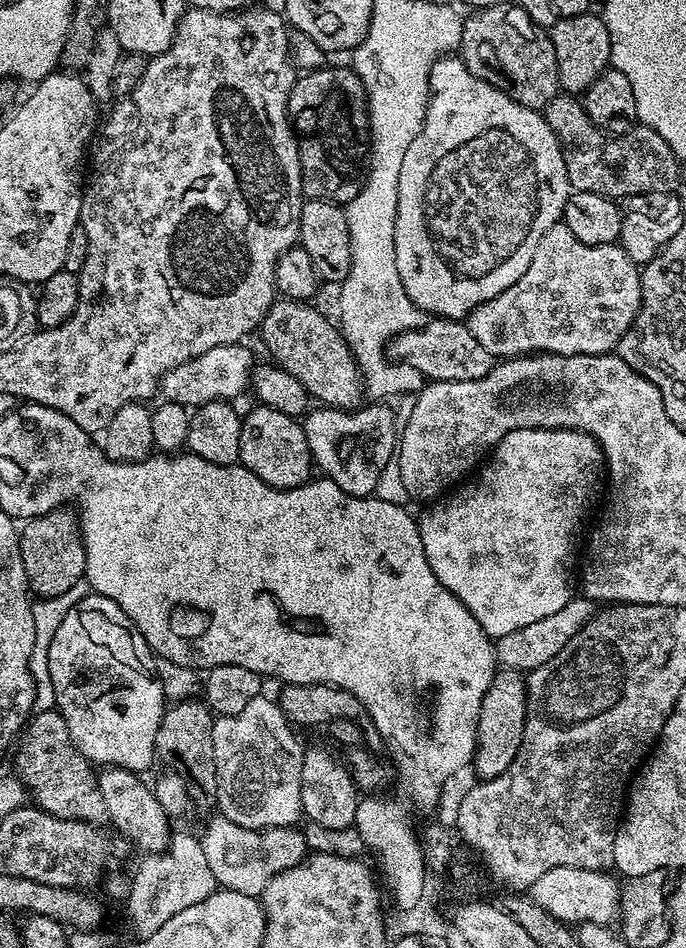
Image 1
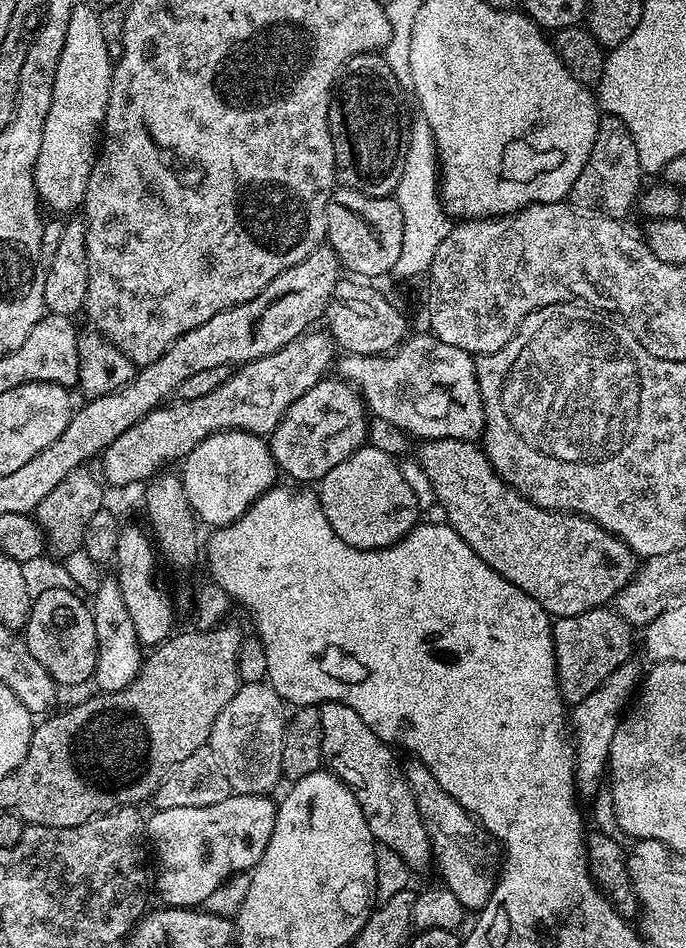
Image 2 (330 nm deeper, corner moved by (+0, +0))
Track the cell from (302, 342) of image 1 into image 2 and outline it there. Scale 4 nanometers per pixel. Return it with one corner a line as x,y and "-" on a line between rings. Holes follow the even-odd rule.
442,438
441,440
425,440
419,445
421,448
414,452
415,459
422,466
422,470
426,470
426,478
430,478
430,482
434,486
434,494
436,495
436,504
444,507
447,523
458,533
465,542
472,547
482,558
482,562
486,562
499,574
504,580
508,580
514,586
518,586
518,590
522,590
526,594
530,594
530,598
534,598
534,602
538,606
542,606
542,610
546,610
548,615
553,618
562,616
573,616
574,614
582,614
586,610
594,610
611,605
616,599
616,595
631,582
632,577
638,571
638,557
622,543
617,536
606,531
602,526
598,526
590,518
578,515
577,512
555,512
549,508
538,506
534,502
530,502
521,492
516,491
505,482
500,475
496,473
496,468
488,460
483,447
479,443
470,440
458,440
456,438

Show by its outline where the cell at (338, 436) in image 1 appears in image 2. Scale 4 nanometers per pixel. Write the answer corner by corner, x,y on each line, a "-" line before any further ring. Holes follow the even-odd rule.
366,444
320,481
318,495
331,529
356,549
385,548
396,544
419,521
420,507
410,486
402,478
395,457

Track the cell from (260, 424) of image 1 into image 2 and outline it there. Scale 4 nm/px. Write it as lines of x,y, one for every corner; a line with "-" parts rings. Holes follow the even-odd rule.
325,378
310,386
310,390
286,410
282,422
272,431
268,449
277,469
292,479
289,481
320,482
330,470
365,446
369,419
364,398
352,385
339,378

